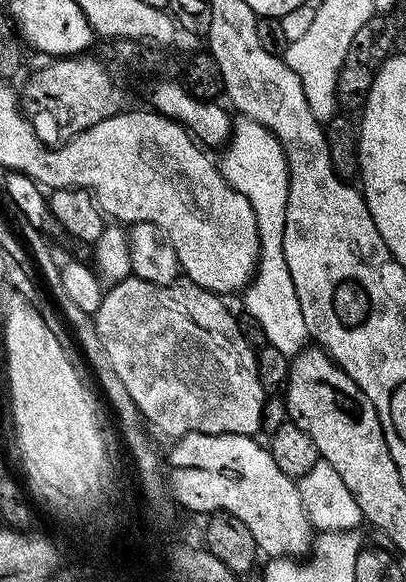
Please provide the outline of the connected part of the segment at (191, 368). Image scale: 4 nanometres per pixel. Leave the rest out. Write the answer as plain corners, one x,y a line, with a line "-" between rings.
131,274
126,280
119,284
109,285
105,289
102,301
97,312
93,313
96,326
96,333
100,336
101,345
108,356
109,365
116,371
117,377
124,382
125,389
128,390
129,397
132,398
143,421
151,429
155,428
162,436
177,438
187,436
190,432
200,434
240,434
241,436
257,437
261,426
261,410
264,406
268,394
262,389
260,374
258,373
258,358
255,349
250,349
250,344
246,341
246,336
242,333
242,328
238,325
238,320
226,309
226,304
221,295
216,292
209,292
200,286
189,282
175,282
172,284
153,284
147,280
141,280
139,276

